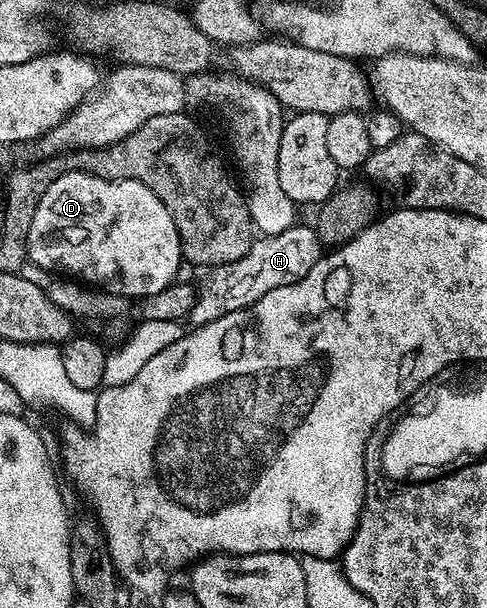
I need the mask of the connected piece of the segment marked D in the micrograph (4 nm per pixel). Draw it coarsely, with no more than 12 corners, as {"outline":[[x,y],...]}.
{"outline":[[65,172],[26,259],[113,296],[175,282],[182,239],[135,180]]}

